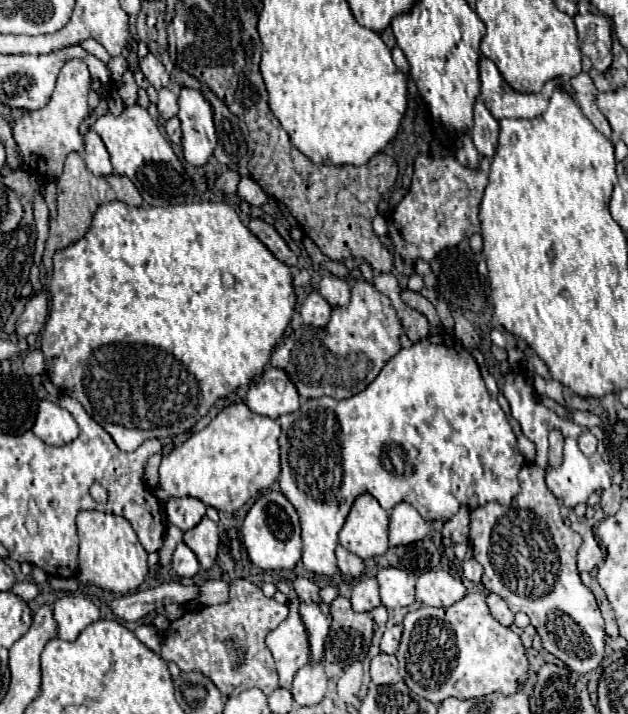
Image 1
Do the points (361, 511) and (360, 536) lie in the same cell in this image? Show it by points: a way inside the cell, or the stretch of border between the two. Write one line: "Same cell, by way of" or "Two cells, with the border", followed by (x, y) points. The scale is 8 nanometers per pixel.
Same cell, by way of (366, 520)

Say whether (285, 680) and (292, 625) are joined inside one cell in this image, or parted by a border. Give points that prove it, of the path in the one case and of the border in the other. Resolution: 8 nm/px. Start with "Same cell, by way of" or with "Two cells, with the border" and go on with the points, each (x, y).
Same cell, by way of (284, 652)

